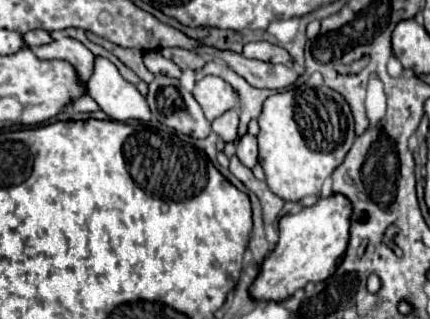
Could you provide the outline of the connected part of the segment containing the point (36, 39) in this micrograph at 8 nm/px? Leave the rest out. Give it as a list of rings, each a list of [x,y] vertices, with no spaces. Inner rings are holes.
[[[31,30],[31,32],[23,34],[23,42],[25,42],[27,46],[35,48],[35,46],[41,46],[41,44],[51,42],[51,36],[49,36],[45,30]]]

